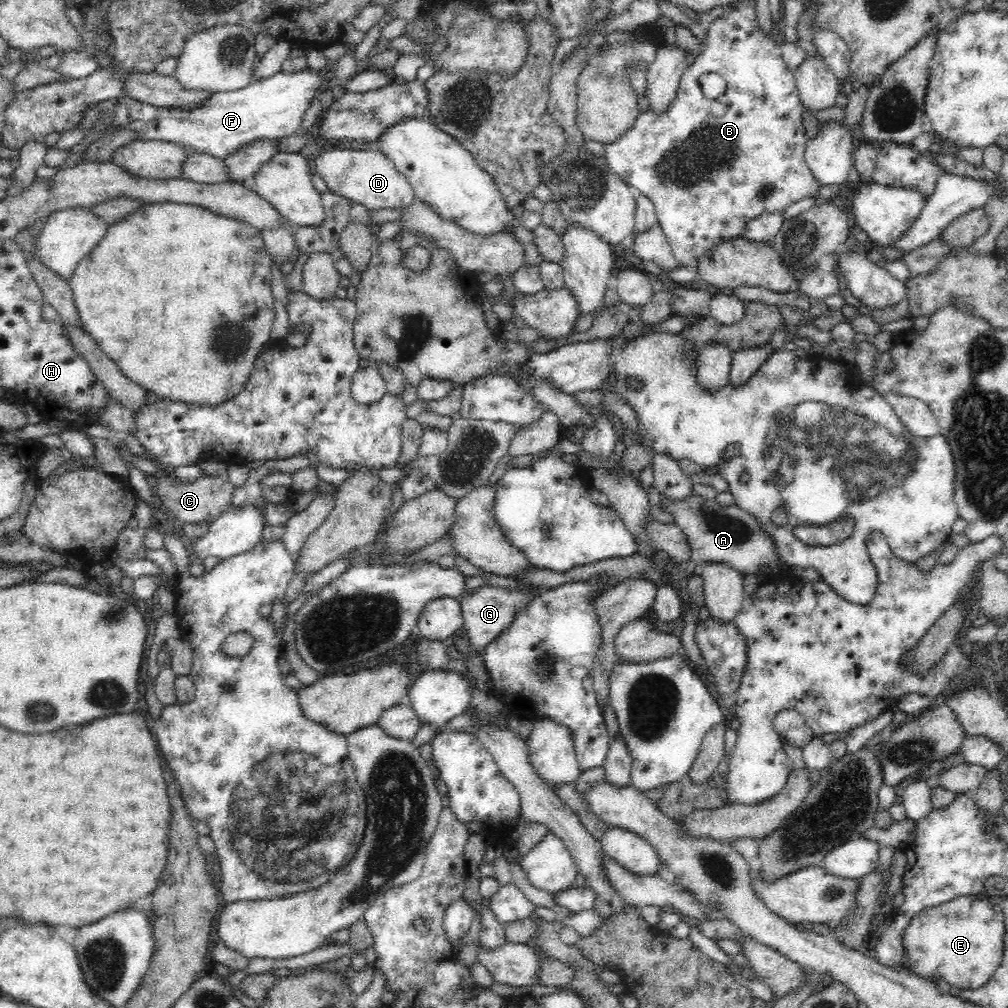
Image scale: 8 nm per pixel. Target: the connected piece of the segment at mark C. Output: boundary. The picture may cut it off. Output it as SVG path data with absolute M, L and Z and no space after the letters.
M166 470L163 476L155 477L155 485L158 500L172 518L182 523L204 521L208 524L230 508L230 499L236 488L230 481L224 482L224 479L212 475L193 481L180 481L176 475L172 475L172 470Z

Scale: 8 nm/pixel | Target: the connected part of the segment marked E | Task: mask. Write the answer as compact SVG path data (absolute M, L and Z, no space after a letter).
M964 895L954 897L946 904L926 908L910 920L906 926L903 945L908 953L908 960L904 970L914 971L920 977L928 980L944 978L948 984L958 986L960 989L982 988L996 974L1002 962L1005 945L1005 916L1003 908L996 900Z

